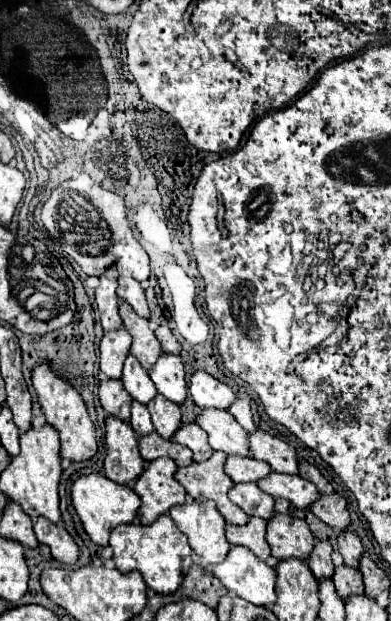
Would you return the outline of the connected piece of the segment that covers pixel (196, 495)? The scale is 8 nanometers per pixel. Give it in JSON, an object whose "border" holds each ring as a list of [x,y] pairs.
{"border":[[[214,452],[208,462],[194,462],[192,466],[178,468],[176,480],[196,502],[212,500],[228,524],[244,526],[250,520],[248,514],[228,500],[228,490],[234,486],[234,482],[224,474],[226,458],[226,454]]]}

